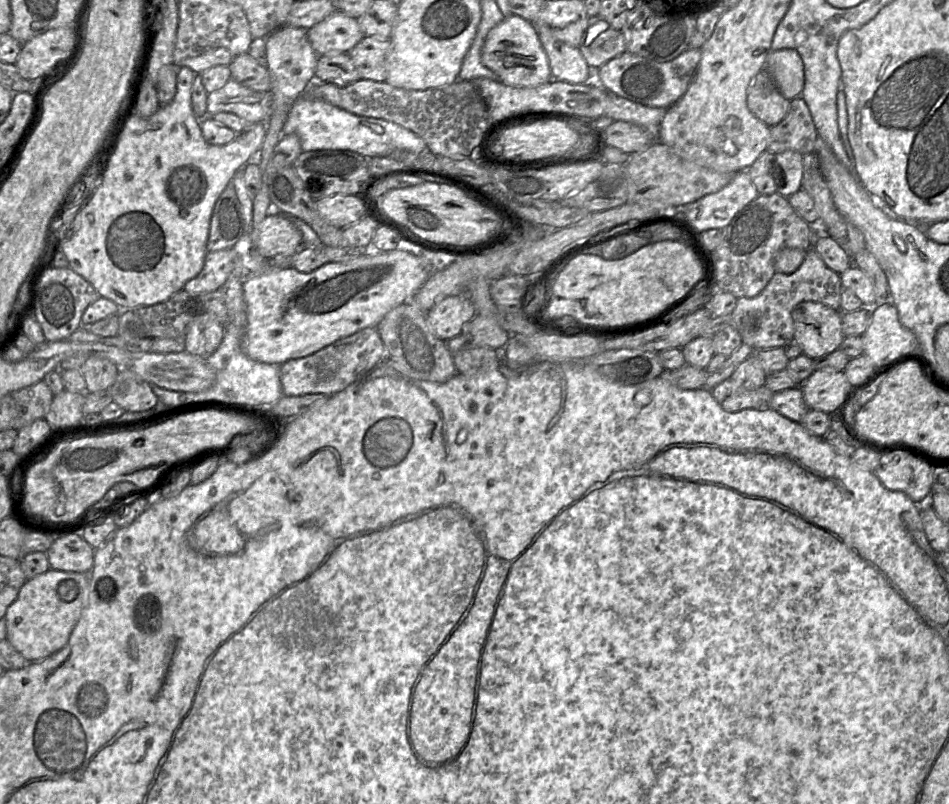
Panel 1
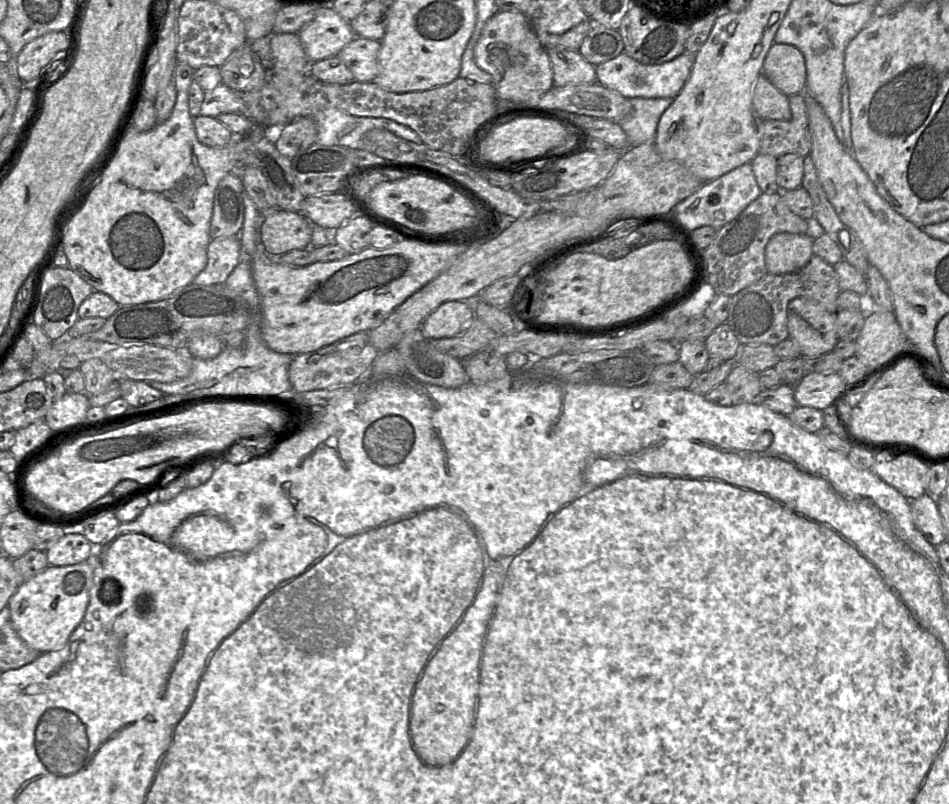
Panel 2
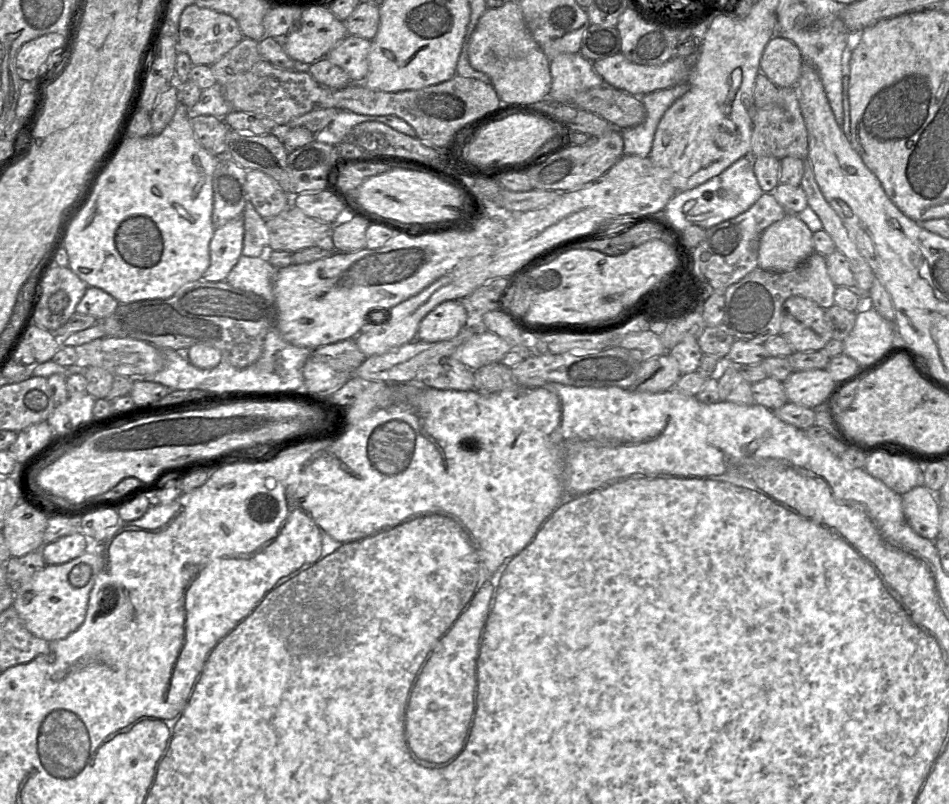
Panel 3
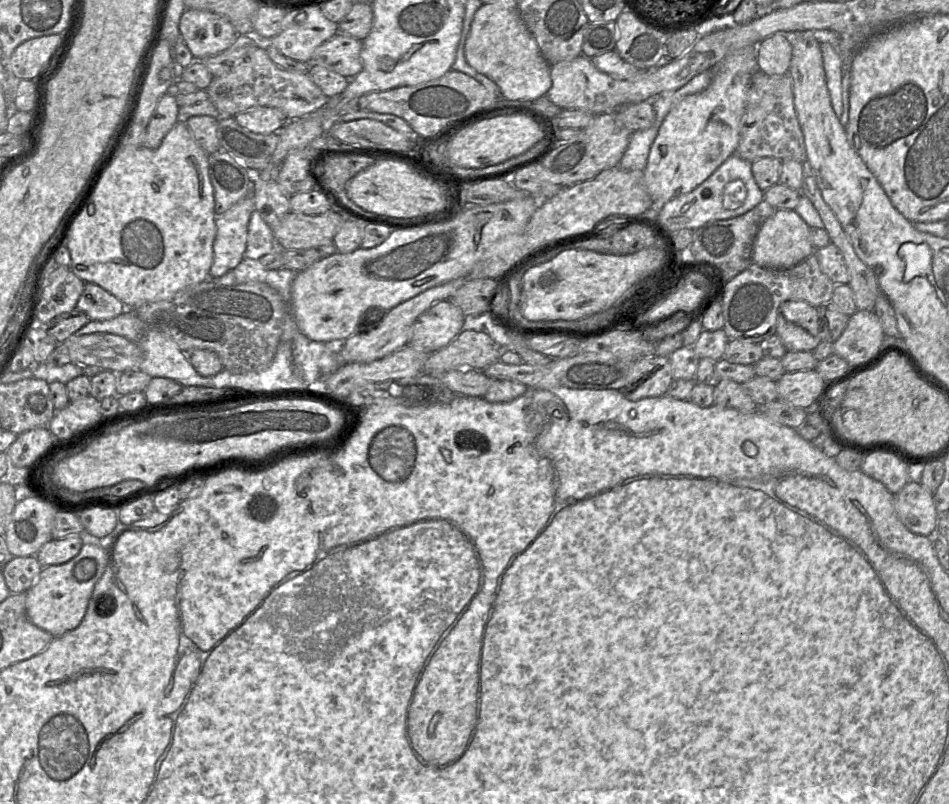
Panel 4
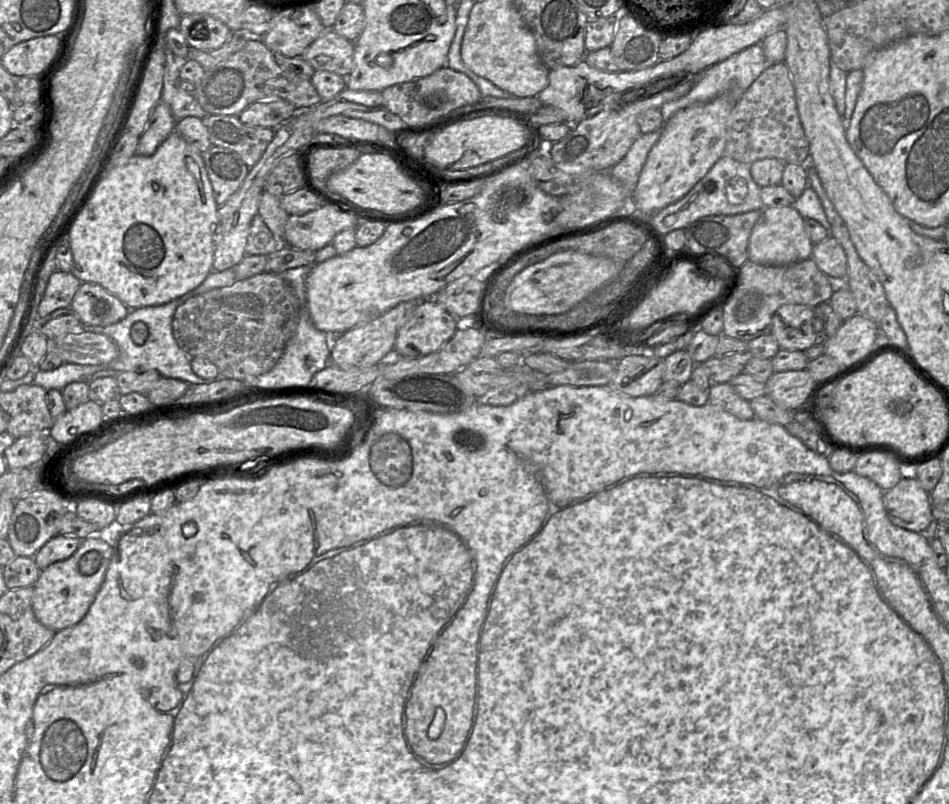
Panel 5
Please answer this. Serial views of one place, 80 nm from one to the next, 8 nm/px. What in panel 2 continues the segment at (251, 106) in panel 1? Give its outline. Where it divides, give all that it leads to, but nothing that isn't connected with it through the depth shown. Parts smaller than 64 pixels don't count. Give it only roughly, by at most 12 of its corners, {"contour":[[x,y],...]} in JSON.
{"contour":[[220,83],[204,92],[200,115],[247,117],[241,93]]}

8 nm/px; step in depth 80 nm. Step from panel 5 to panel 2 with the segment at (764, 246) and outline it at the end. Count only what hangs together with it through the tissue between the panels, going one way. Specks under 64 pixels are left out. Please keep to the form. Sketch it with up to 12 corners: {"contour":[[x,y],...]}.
{"contour":[[807,234],[772,236],[765,247],[767,273],[803,268],[814,254]]}

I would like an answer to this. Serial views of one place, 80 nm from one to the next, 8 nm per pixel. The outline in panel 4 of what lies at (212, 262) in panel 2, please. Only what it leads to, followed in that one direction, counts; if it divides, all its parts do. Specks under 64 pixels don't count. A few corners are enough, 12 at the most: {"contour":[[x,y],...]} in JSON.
{"contour":[[248,194],[216,216],[209,279],[245,257],[254,210]]}

